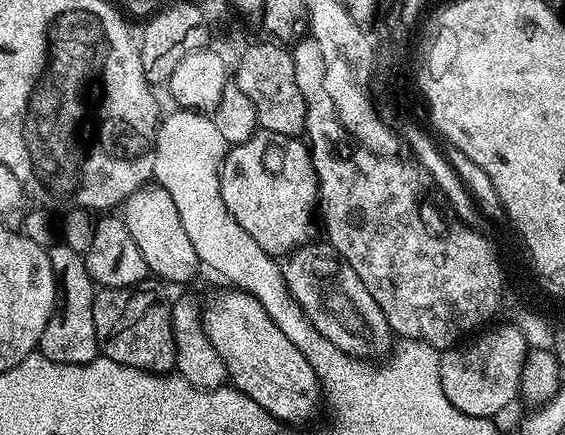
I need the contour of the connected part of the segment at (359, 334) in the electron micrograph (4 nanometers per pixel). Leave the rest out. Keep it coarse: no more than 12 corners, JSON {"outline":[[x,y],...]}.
{"outline":[[329,244],[285,258],[286,290],[316,331],[385,358],[380,303]]}

